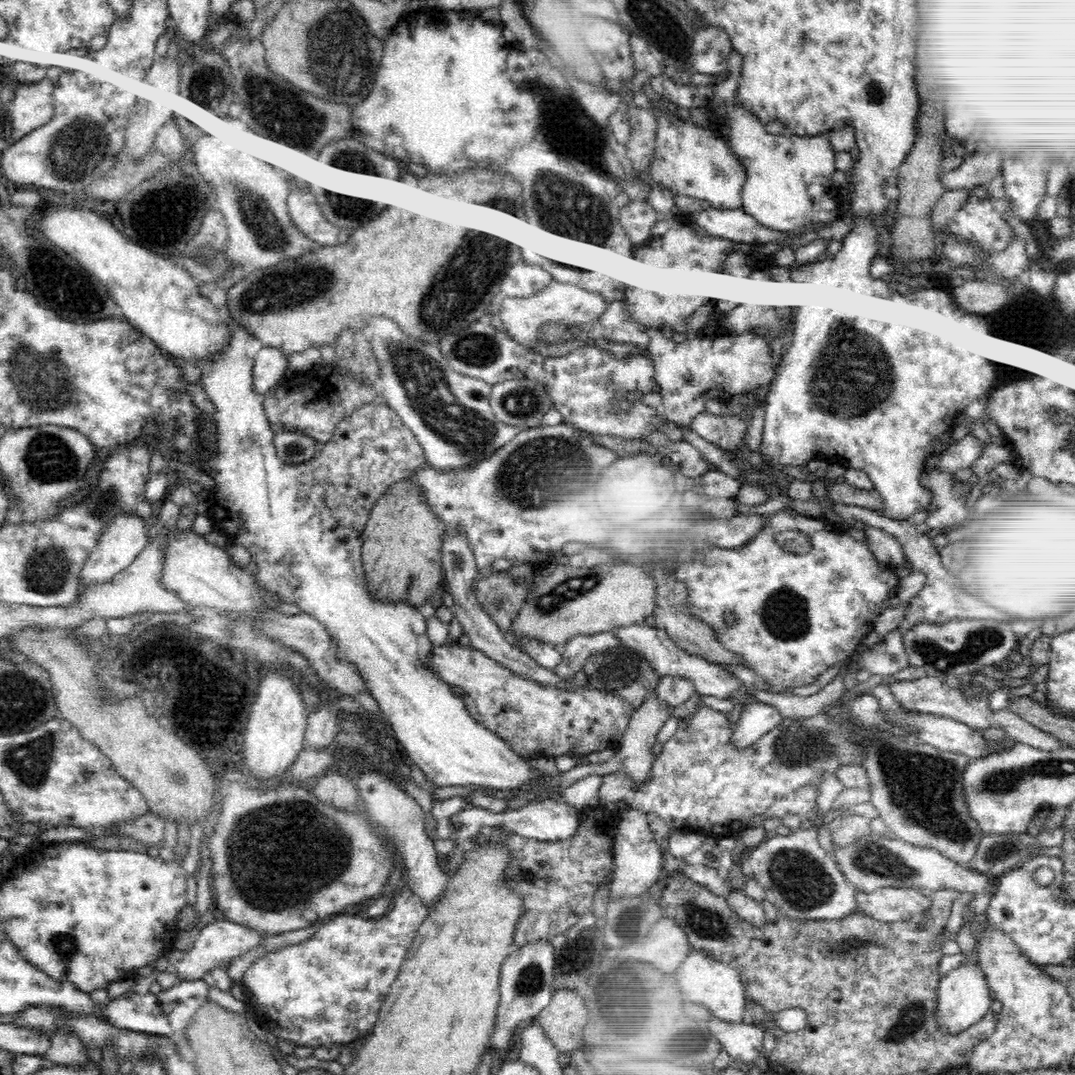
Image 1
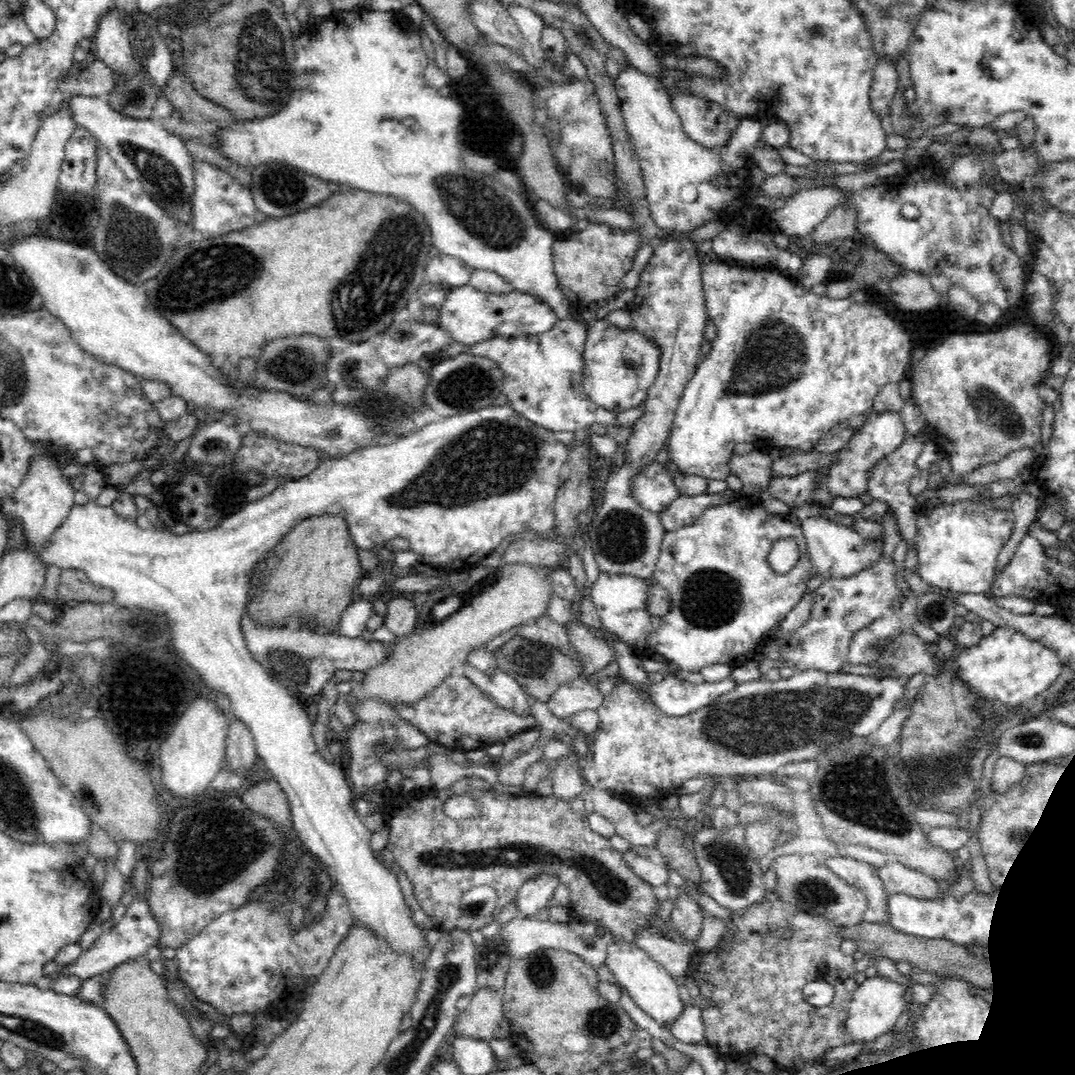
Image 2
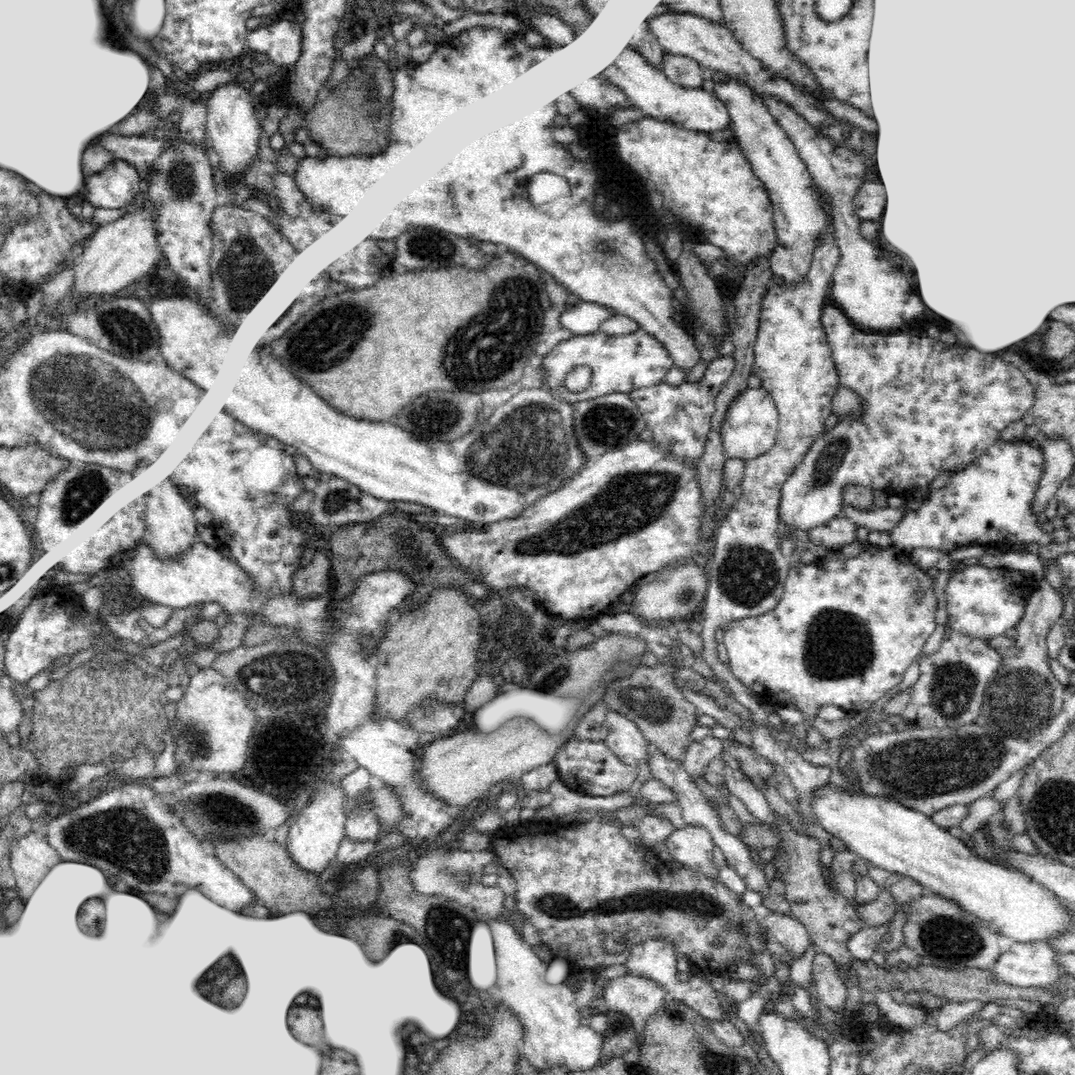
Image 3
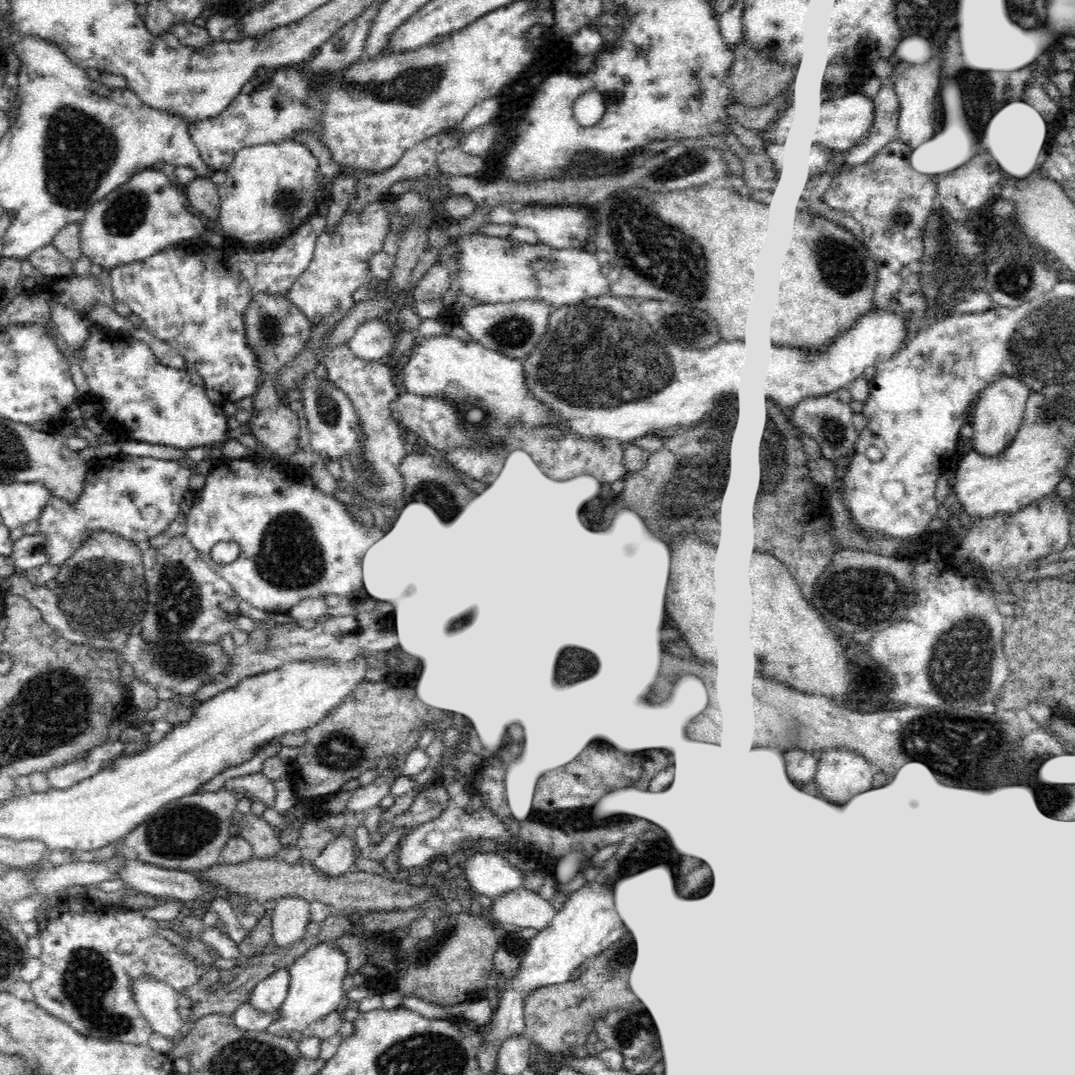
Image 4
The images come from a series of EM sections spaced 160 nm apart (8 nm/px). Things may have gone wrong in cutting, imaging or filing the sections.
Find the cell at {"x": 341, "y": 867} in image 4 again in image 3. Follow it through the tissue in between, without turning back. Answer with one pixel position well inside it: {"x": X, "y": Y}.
{"x": 792, "y": 936}

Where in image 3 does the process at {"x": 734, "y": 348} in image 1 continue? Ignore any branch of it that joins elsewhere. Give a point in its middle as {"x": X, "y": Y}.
{"x": 750, "y": 429}

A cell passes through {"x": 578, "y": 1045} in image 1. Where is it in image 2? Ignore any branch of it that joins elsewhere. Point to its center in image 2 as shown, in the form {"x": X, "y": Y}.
{"x": 480, "y": 1020}

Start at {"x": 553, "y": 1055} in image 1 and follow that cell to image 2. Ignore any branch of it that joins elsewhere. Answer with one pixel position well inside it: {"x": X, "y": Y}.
{"x": 474, "y": 1059}

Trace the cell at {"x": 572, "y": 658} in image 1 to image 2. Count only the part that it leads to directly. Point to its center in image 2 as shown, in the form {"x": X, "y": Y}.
{"x": 551, "y": 635}

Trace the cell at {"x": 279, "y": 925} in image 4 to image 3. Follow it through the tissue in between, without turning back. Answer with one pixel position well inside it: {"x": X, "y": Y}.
{"x": 831, "y": 992}

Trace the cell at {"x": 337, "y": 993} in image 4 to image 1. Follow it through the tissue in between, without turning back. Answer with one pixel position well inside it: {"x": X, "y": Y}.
{"x": 713, "y": 984}

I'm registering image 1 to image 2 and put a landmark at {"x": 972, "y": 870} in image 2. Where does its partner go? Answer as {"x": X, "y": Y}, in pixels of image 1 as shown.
{"x": 1045, "y": 885}

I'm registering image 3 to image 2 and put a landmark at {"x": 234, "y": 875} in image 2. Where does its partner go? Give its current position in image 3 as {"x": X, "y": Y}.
{"x": 362, "y": 918}

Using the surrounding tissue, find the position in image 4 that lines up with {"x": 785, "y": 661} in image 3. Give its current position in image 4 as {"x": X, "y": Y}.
{"x": 339, "y": 563}

